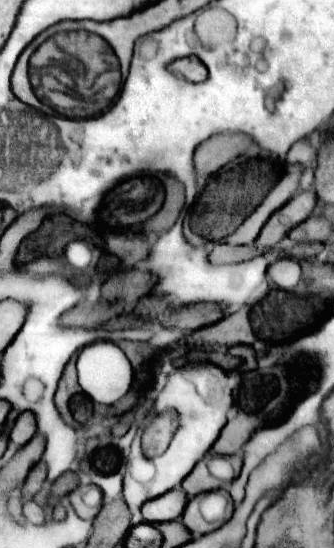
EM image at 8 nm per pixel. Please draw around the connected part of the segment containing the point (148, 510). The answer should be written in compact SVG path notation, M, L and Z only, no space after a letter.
M174 489L166 495L160 495L158 499L150 499L142 505L142 517L146 523L164 523L174 521L182 515L182 509L186 507L188 499L182 489Z

